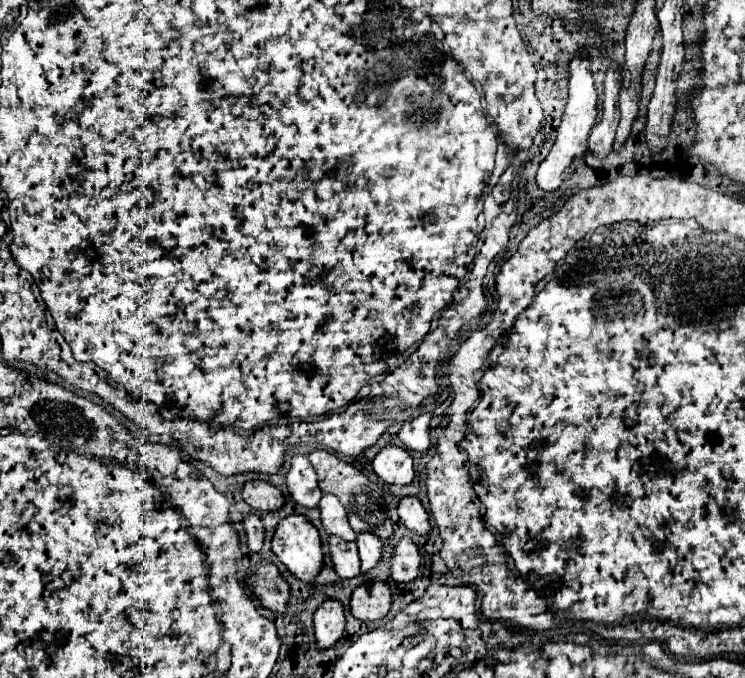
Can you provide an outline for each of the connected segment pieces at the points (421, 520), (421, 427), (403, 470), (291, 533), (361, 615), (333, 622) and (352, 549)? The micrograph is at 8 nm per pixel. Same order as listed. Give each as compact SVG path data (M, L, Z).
M402 497L398 505L398 515L400 515L400 521L418 535L428 535L432 531L430 515L416 497Z
M418 415L416 419L410 419L402 425L398 433L400 441L406 449L426 453L432 447L430 441L430 415Z
M384 447L372 461L374 473L390 485L410 485L414 479L414 463L406 449Z
M304 515L286 517L278 525L272 537L272 551L294 577L308 585L314 583L324 567L320 535Z
M382 581L362 585L352 593L350 613L360 621L378 621L390 611L390 589Z
M332 599L324 601L322 607L314 613L314 627L316 627L316 647L322 651L334 647L344 635L346 627L342 605Z
M330 537L330 553L332 553L332 563L334 571L338 573L340 579L352 579L360 575L360 557L356 543L346 543L344 539Z

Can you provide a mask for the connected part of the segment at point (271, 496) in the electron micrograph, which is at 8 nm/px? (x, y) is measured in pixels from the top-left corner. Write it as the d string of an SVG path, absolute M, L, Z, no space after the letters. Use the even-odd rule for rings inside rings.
M248 481L242 489L242 497L256 511L278 511L286 503L282 491L266 481Z

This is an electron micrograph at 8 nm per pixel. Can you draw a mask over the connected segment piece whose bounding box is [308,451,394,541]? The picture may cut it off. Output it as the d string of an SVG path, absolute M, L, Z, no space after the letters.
M314 451L308 455L316 475L318 475L318 487L324 493L332 493L340 499L340 503L346 507L348 511L348 521L352 525L352 529L356 533L374 533L378 535L382 541L390 541L390 537L394 535L394 527L392 527L392 519L388 515L388 505L384 503L384 495L382 495L382 487L374 481L370 481L360 469L356 469L354 465L338 459L332 453L326 451Z

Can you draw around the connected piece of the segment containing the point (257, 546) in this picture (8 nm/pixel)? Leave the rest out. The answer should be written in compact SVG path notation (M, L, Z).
M248 515L248 517L244 519L244 529L246 529L246 537L248 537L248 547L250 547L250 551L258 553L258 551L262 549L264 537L266 537L266 531L264 531L264 525L262 525L260 517Z

